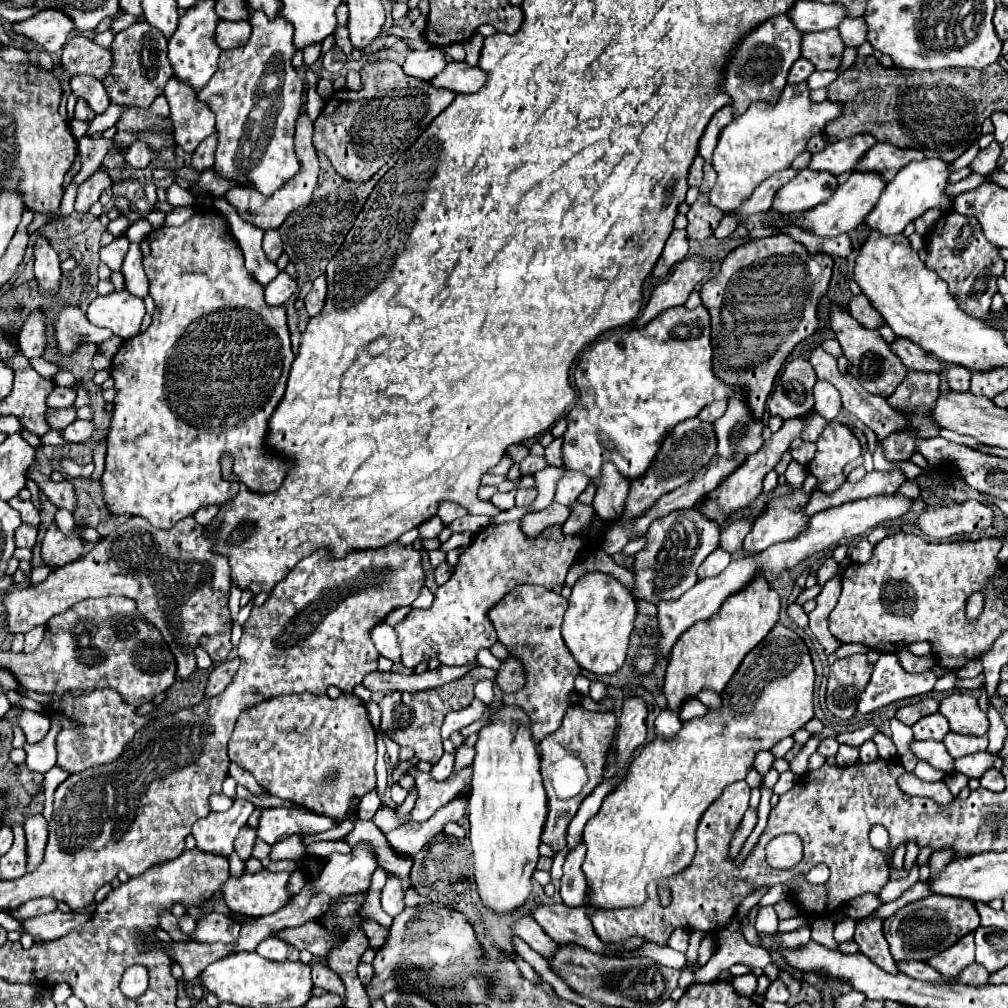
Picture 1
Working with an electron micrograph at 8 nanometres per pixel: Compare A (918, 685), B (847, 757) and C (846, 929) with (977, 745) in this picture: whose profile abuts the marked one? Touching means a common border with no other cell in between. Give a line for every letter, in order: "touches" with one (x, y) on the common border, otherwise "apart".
A: apart
B: apart
C: apart

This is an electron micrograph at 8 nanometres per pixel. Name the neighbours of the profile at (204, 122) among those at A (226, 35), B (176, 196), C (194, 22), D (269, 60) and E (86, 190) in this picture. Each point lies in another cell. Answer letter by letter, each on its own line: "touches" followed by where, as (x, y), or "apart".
A: apart
B: apart
C: touches (185, 84)
D: touches (209, 108)
E: apart

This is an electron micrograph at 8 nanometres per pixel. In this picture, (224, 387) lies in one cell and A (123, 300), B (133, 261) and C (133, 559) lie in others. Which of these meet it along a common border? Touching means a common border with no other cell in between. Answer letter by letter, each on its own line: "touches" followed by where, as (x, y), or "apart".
A: touches (131, 337)
B: touches (143, 268)
C: touches (156, 526)

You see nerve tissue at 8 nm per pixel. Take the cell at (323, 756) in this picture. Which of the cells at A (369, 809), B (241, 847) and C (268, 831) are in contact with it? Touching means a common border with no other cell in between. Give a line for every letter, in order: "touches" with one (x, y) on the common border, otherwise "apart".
A: touches (366, 792)
B: apart
C: touches (323, 815)

